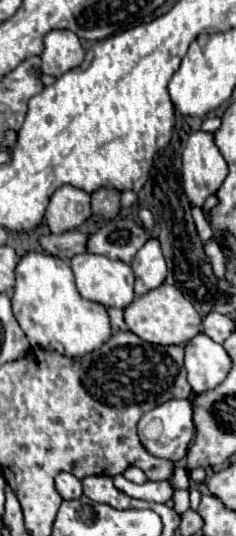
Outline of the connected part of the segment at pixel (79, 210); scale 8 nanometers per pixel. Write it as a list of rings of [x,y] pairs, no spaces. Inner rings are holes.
[[[74,186],[58,188],[52,194],[46,210],[46,222],[52,234],[64,234],[68,230],[74,230],[82,226],[90,216],[92,216],[90,194]]]

